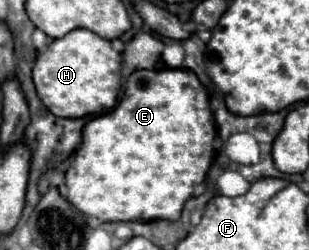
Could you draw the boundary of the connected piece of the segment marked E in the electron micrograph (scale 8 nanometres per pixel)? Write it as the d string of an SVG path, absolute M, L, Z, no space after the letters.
M150 69L150 71L138 71L138 73L132 73L126 81L126 87L124 89L124 95L120 99L120 103L104 113L104 115L98 115L94 119L90 119L84 129L82 129L82 145L80 149L74 153L74 161L70 165L70 169L66 171L66 187L68 187L68 201L84 215L90 215L90 217L96 217L104 223L116 223L116 221L152 221L152 219L168 219L168 221L176 221L184 209L184 203L192 197L194 193L194 187L204 183L206 179L206 171L212 163L212 155L214 155L214 137L216 137L216 127L214 127L214 115L212 115L212 109L210 109L210 103L208 103L208 95L202 87L202 83L198 81L198 77L194 73L190 73L188 69Z

